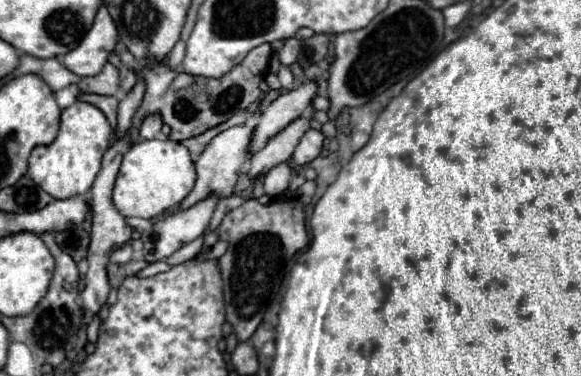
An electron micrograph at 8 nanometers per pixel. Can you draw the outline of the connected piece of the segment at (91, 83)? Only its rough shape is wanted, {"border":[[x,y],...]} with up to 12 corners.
{"border":[[107,63],[99,75],[83,77],[83,93],[115,95],[119,71]]}

